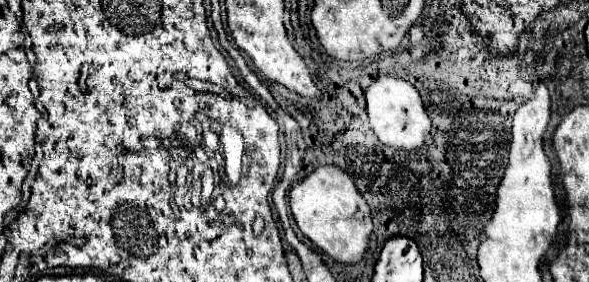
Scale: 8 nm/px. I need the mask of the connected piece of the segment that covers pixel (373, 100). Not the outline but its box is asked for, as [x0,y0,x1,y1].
[366,77,430,151]

